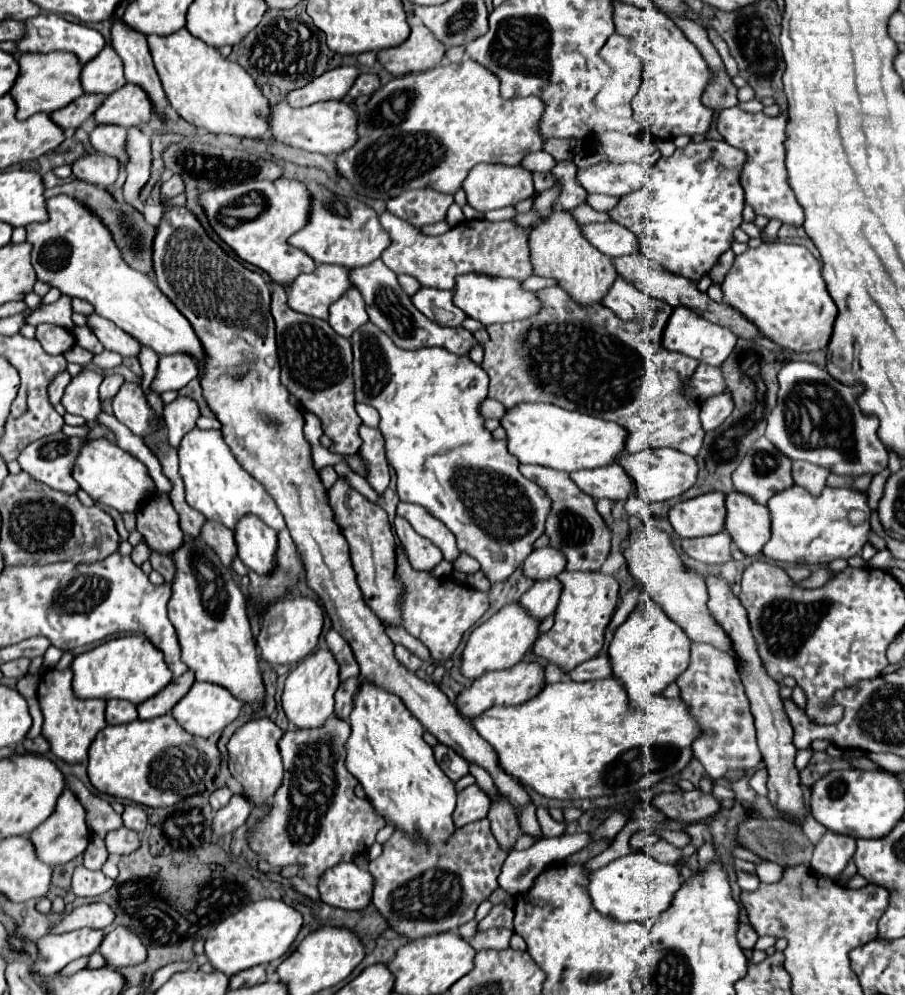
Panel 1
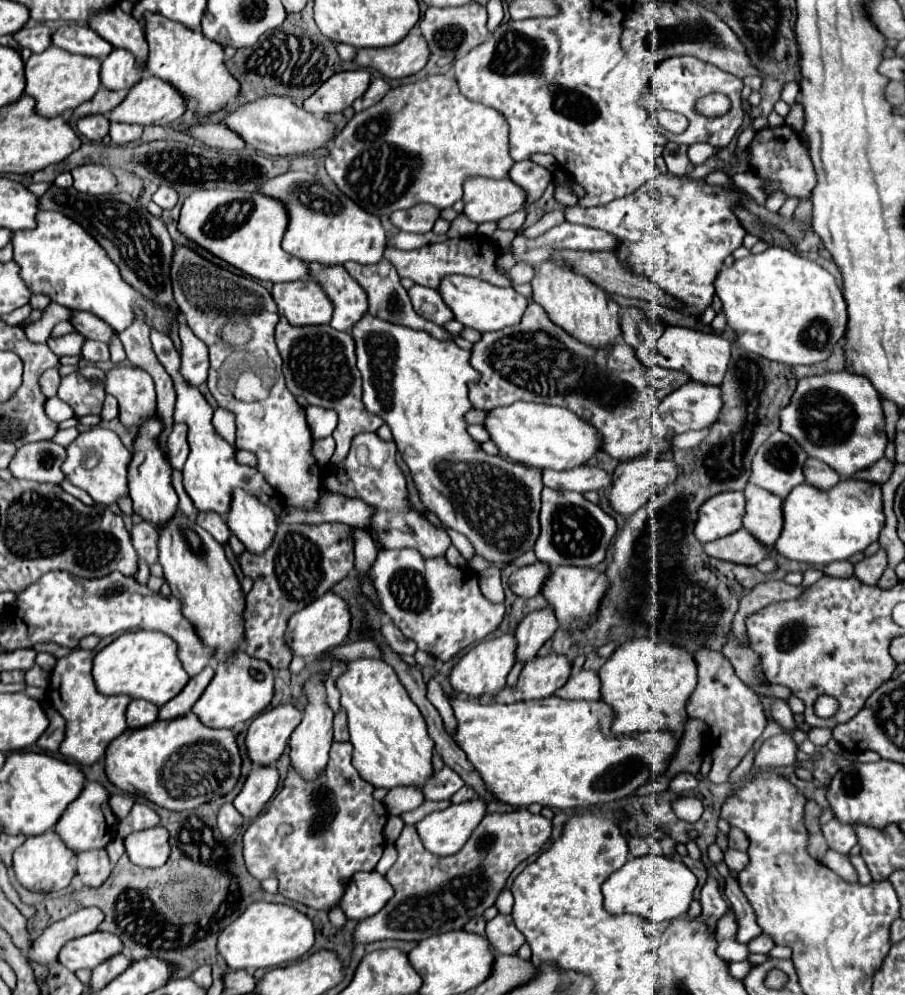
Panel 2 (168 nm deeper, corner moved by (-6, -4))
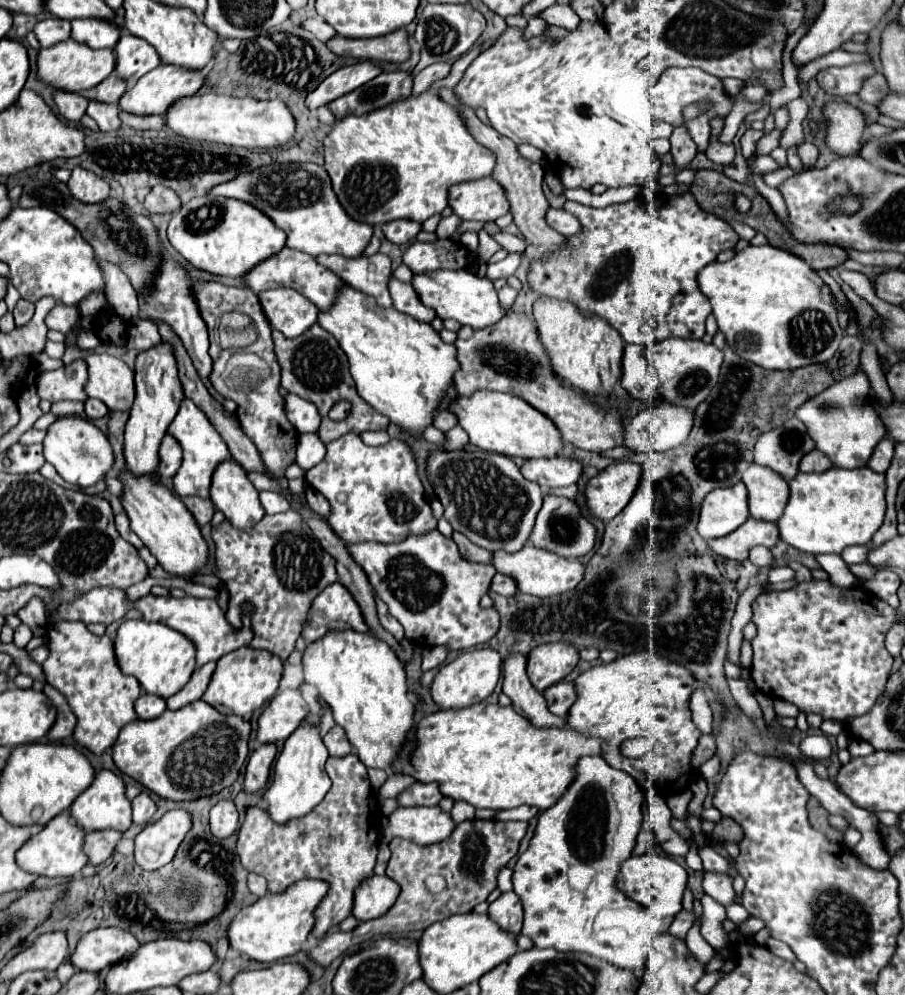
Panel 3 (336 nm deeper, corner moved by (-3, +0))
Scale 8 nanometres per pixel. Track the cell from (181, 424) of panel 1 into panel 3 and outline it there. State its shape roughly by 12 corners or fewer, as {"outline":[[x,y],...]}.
{"outline":[[169,433],[159,449],[159,475],[171,489],[181,467],[181,445]]}

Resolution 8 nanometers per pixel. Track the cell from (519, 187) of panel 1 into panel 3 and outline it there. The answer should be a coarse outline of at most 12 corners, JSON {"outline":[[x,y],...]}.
{"outline":[[491,177],[453,185],[449,205],[463,221],[495,221],[509,211]]}

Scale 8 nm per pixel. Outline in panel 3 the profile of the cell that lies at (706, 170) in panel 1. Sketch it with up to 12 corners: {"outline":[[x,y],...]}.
{"outline":[[685,195],[605,209],[531,263],[625,343],[701,339],[701,267],[739,235]]}

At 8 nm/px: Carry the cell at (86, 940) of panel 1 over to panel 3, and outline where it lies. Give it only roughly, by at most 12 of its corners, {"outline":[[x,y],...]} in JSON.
{"outline":[[93,929],[71,955],[79,971],[103,971],[137,951],[123,929]]}

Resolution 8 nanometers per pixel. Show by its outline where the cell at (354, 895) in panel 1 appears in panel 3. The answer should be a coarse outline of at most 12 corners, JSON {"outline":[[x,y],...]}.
{"outline":[[373,875],[355,889],[353,917],[381,917],[399,895],[387,875]]}

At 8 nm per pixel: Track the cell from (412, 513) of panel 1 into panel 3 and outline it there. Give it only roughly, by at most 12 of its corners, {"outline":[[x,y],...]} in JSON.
{"outline":[[261,491],[261,505],[267,515],[291,509],[285,497]]}

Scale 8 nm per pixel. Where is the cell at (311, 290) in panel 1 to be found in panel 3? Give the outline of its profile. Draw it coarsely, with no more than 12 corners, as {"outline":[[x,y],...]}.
{"outline":[[293,289],[261,291],[271,327],[299,337],[319,317]]}

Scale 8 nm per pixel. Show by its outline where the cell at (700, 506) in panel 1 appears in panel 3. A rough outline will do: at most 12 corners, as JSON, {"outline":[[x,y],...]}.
{"outline":[[743,483],[703,499],[697,531],[703,539],[733,533],[747,517]]}

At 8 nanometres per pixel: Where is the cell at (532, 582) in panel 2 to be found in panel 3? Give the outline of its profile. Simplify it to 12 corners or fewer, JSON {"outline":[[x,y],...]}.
{"outline":[[503,573],[491,581],[491,589],[499,595],[517,595],[517,583]]}

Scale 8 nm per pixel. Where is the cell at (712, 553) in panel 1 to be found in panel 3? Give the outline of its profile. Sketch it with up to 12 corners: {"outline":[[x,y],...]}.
{"outline":[[749,517],[709,547],[727,559],[745,561],[755,545],[771,549],[775,523]]}

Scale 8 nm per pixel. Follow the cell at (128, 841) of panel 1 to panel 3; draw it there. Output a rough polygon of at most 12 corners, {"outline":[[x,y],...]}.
{"outline":[[167,811],[135,837],[145,871],[167,865],[191,829],[185,811]]}

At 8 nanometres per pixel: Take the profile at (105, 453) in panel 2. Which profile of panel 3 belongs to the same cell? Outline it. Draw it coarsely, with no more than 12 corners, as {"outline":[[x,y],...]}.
{"outline":[[57,419],[45,459],[67,483],[97,485],[115,463],[107,435]]}

